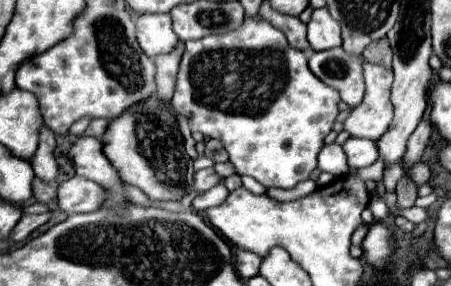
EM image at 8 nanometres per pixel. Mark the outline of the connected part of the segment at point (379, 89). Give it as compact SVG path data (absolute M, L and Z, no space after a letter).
M362 62L366 94L364 100L350 110L350 116L344 120L344 130L350 136L378 140L392 122L392 104L390 104L390 86L394 74L382 64Z

